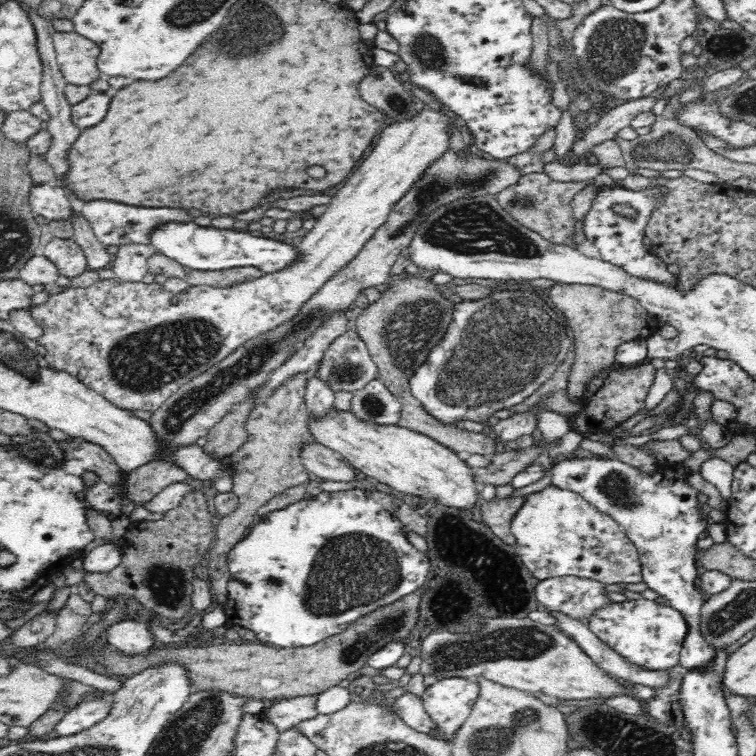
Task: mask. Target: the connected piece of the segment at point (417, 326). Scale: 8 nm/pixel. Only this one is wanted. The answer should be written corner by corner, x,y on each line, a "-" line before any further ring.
411,265
409,271
413,272
412,278
408,278
403,272
390,276
388,280
390,286
382,292
382,298
388,300
378,300
370,304
364,310
364,314
356,318
357,333
369,347
369,353
377,363
379,379
401,402
401,417
397,425
429,436
454,452
466,451
491,456
496,451
496,441
490,433
472,433
459,427
447,429
434,420
434,417
428,415
422,408
421,402
412,394
409,380
429,359
430,350
445,336
457,306
456,302
444,298
444,294
438,290
438,285
430,281
430,276
441,270

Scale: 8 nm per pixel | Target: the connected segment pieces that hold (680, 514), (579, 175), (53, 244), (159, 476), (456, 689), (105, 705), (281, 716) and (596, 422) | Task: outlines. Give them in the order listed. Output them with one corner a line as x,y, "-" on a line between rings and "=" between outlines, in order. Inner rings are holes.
572,458
565,459
564,462
554,463
552,468
552,483
558,489
569,490
584,498
591,506
594,506
599,512
610,515
621,526
626,536
634,543
637,548
641,562
641,576
643,582
649,588
655,590
660,600
665,601
676,610
681,610
685,615
686,622
689,622
689,634
685,638
685,644
682,647
679,656
679,668
682,674
688,672
705,672
717,658
717,651
708,646
706,639
702,637
698,624
700,624
701,606
707,597
696,586
698,580
698,558
696,552
698,540
706,535
710,526
710,519
702,513
702,503
700,503
700,492
688,484
690,470
687,462
678,464
656,464
654,474
648,476
646,472
640,472
638,468
632,468
620,460
609,460
603,458
=
555,160
543,166
543,173
558,182
588,180
592,184
604,172
607,172
604,166
600,166
595,161
590,162
590,165
588,165
586,160
575,162
574,164
561,164
=
54,237
42,247
42,255
58,267
62,276
74,278
74,276
80,276
84,270
87,270
86,255
73,238
=
150,462
125,477
123,490
127,499
138,507
144,507
166,486
187,481
188,476
176,466
168,465
167,462
=
443,678
429,686
422,695
426,713
445,738
452,736
468,719
481,686
475,678
=
82,701
82,706
76,710
67,710
64,717
60,720
54,731
58,736
72,736
78,734
96,722
104,720
111,710
112,701
=
308,694
286,698
271,704
266,713
278,730
288,730
298,726
302,721
308,721
318,716
317,700
318,694
=
614,362
602,370
596,370
583,384
582,394
574,401
574,414
567,416
571,430
583,436
604,433
630,420
634,414
645,408
644,400
650,392
650,386
654,384
654,376
656,368
651,363
642,362
634,366
622,366
621,363

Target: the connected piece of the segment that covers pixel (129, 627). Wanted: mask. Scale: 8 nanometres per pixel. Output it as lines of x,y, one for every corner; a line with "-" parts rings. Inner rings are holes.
122,619
112,626
107,627
105,631
107,642
116,650
121,650
126,654
142,654
152,650
152,633
146,628
146,623
135,619

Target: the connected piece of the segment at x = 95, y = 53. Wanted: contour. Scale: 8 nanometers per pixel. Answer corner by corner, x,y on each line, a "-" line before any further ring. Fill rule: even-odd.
56,32
52,38
59,69
69,85
90,86
103,76
97,67
101,51
98,43
76,32

